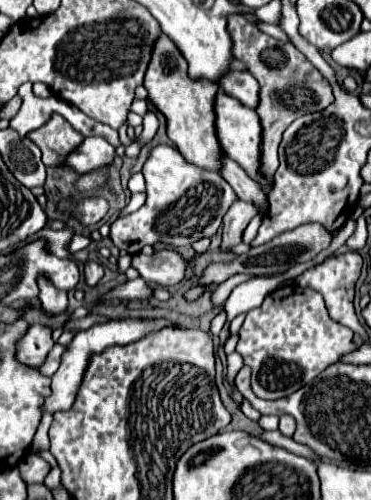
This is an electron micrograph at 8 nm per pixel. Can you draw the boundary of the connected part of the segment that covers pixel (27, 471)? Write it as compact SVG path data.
M26 454L20 462L20 476L24 480L24 484L44 484L44 478L50 472L50 466L44 458L40 458L38 454Z

